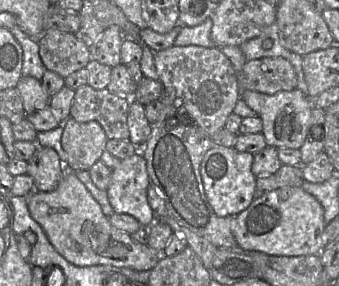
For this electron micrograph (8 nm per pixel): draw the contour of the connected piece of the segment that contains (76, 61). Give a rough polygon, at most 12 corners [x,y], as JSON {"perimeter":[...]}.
{"perimeter":[[47,30],[37,40],[43,65],[62,78],[85,68],[89,47]]}

